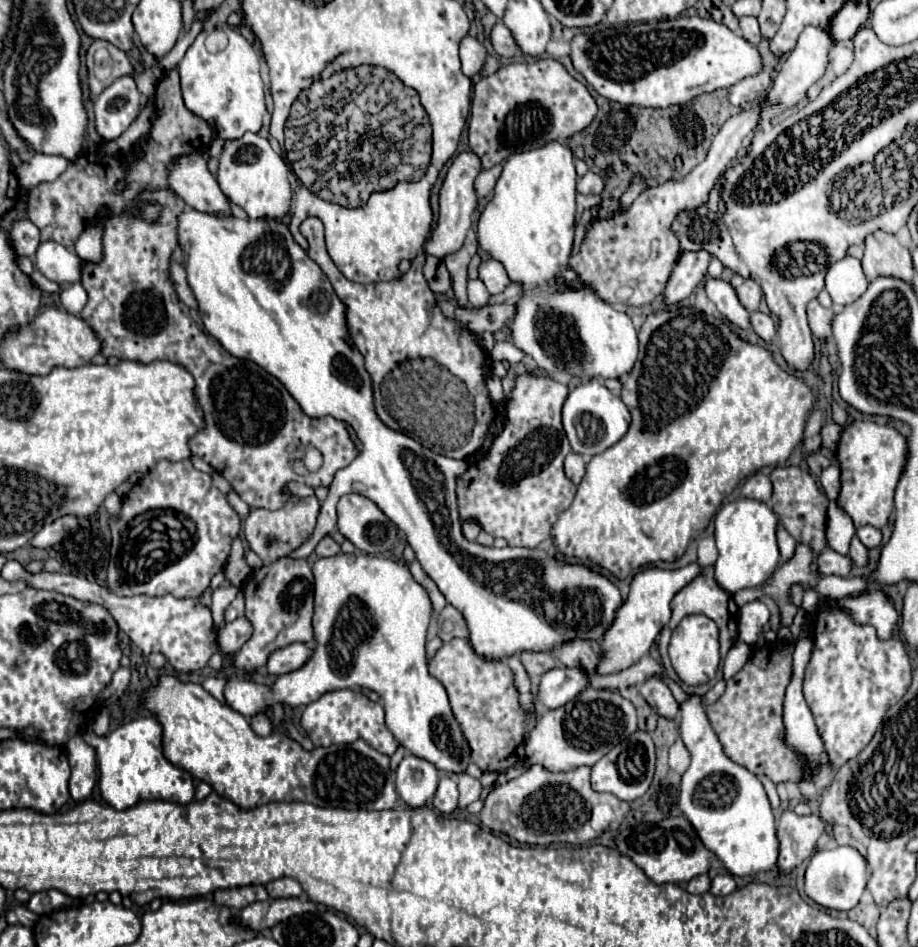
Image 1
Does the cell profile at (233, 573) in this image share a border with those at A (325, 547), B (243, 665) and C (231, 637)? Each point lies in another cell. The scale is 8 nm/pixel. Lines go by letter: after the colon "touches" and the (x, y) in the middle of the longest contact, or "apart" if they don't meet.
A: apart
B: touches (246, 579)
C: apart

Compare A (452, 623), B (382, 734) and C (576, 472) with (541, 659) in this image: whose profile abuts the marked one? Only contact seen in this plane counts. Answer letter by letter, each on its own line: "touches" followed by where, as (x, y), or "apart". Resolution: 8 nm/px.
A: apart
B: apart
C: apart

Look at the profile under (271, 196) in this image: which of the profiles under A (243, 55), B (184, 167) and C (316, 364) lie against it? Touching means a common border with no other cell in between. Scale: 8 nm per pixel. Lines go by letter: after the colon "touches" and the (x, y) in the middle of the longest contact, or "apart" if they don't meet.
A: touches (242, 135)
B: touches (221, 189)
C: touches (265, 216)

